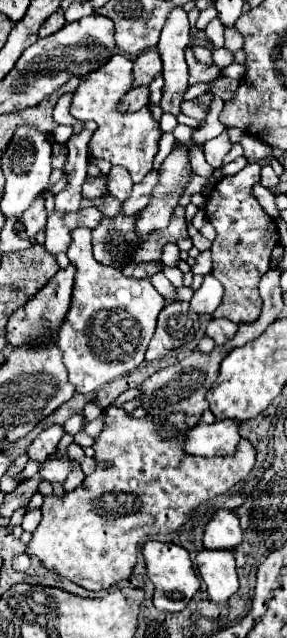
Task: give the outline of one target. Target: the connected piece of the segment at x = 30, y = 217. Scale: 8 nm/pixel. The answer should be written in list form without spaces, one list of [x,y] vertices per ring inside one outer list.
[[[41,195],[39,199],[35,199],[35,203],[31,203],[31,207],[27,211],[23,211],[23,215],[19,215],[19,221],[25,225],[27,235],[35,237],[37,231],[41,231],[45,227],[45,221],[47,221],[45,197]]]

